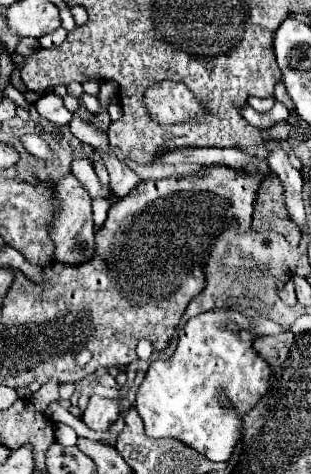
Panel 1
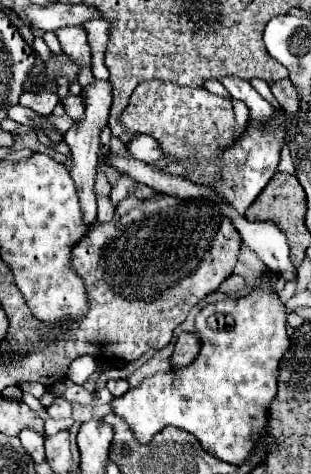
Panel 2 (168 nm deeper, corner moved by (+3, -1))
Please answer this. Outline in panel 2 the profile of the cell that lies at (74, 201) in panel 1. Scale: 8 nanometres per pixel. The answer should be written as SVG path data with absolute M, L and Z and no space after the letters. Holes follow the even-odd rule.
M92 80L84 92L84 112L86 116L80 122L74 122L70 130L64 134L64 142L70 148L72 154L72 170L70 176L76 182L76 190L80 196L80 204L84 210L84 222L92 224L96 222L96 194L94 194L94 178L96 178L96 166L98 166L98 152L100 152L100 132L108 124L110 116L110 104L112 104L112 86L106 80Z

